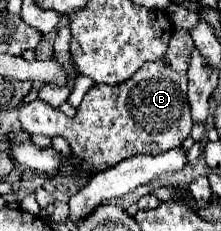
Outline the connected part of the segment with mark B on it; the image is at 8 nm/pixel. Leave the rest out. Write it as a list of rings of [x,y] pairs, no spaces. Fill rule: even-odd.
[[[177,29],[167,53],[151,63],[145,63],[131,79],[119,85],[93,85],[77,107],[75,117],[67,117],[59,107],[35,99],[19,107],[19,121],[29,135],[63,137],[71,145],[73,157],[89,173],[89,177],[117,165],[125,157],[137,153],[159,155],[179,147],[191,133],[193,119],[187,101],[187,67],[195,45],[189,31]]]

